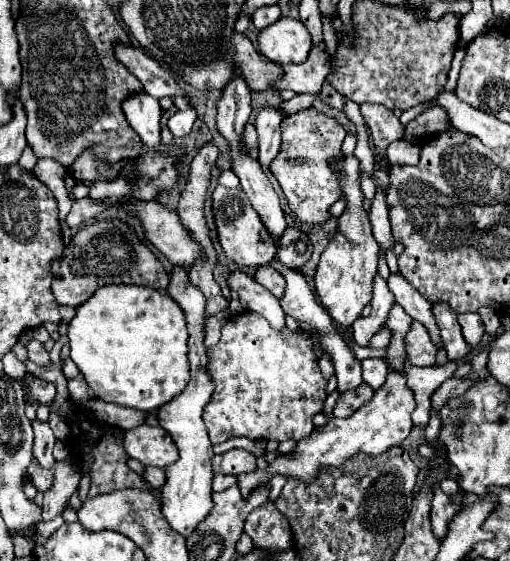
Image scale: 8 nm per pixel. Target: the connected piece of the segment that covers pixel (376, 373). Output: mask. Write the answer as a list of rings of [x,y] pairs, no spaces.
[[[364,360],[362,368],[364,368],[364,382],[370,388],[376,390],[384,384],[386,374],[388,374],[388,366],[386,366],[384,360]]]

